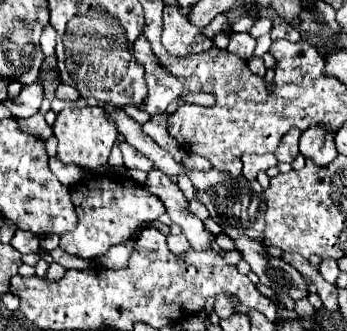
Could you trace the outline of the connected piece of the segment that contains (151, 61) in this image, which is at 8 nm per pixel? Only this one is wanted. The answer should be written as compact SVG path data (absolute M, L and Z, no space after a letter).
M138 37L134 41L132 49L134 49L134 57L138 59L138 63L144 65L146 81L148 81L148 95L146 95L146 103L142 103L142 111L146 111L150 115L164 113L168 103L172 103L176 97L186 95L188 91L200 91L200 85L196 81L186 83L188 79L176 79L170 73L166 73L158 65L158 61L144 37Z

